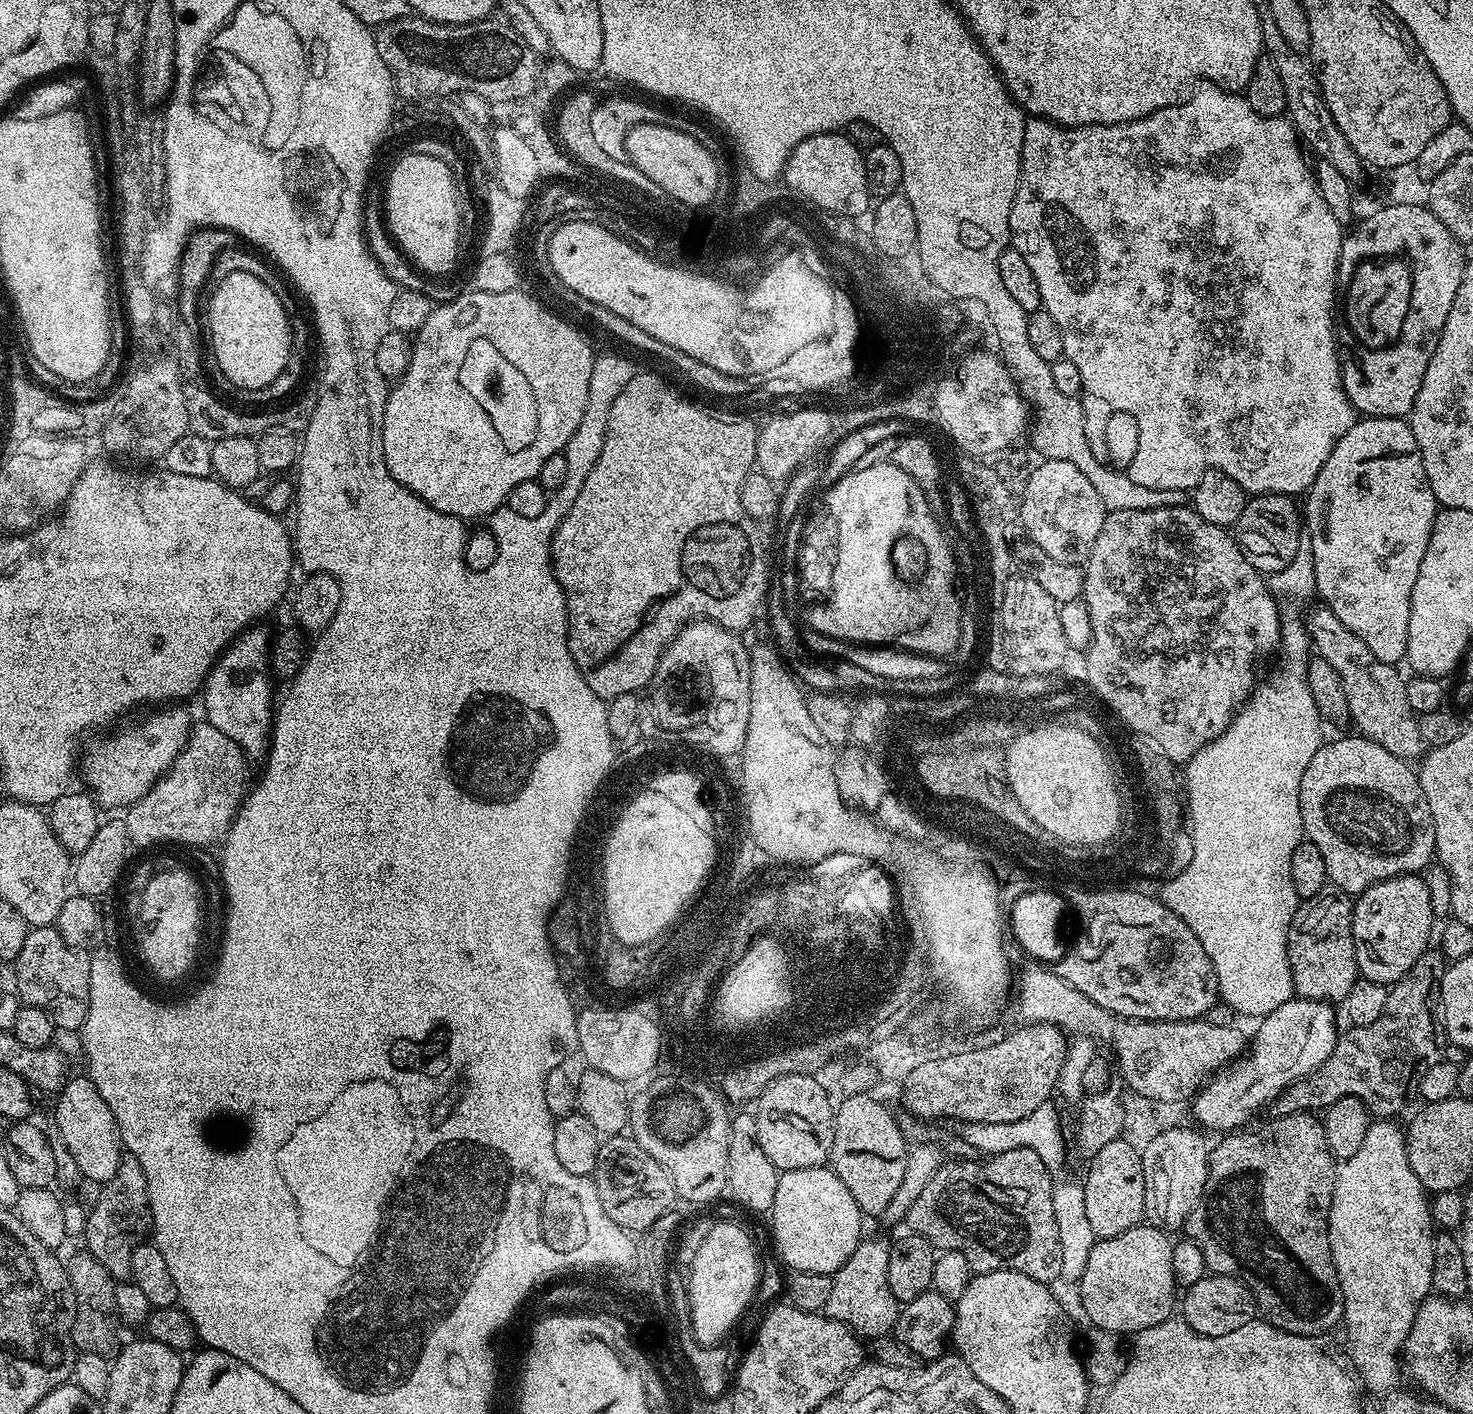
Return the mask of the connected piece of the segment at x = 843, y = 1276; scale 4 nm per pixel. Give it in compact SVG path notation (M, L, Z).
M861 1239L860 1244L846 1258L846 1262L832 1273L832 1285L830 1286L830 1299L826 1301L823 1315L842 1322L846 1327L864 1338L887 1336L896 1327L896 1319L900 1317L901 1304L890 1294L890 1281L886 1279L886 1269L890 1266L890 1244L884 1240Z

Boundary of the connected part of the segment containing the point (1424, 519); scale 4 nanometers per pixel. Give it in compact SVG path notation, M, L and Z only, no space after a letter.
M1395 416L1357 419L1350 430L1338 438L1334 450L1330 450L1330 458L1326 458L1326 466L1318 470L1318 478L1314 478L1306 499L1308 509L1303 509L1302 516L1306 521L1306 538L1312 543L1314 554L1316 596L1324 599L1321 600L1323 607L1333 611L1347 630L1366 642L1375 657L1399 665L1408 655L1410 598L1438 511L1411 423Z

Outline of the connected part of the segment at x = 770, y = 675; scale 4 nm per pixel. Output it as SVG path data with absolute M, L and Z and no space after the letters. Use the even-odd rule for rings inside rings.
M765 642L757 648L753 647L750 655L750 722L746 726L746 742L743 746L746 758L741 769L746 773L748 812L750 823L756 831L756 840L765 843L765 847L772 851L772 856L785 856L796 862L807 860L807 865L810 866L839 852L858 854L868 862L894 859L897 837L888 828L877 823L871 815L849 807L835 784L834 760L820 760L820 748L825 744L824 739L818 735L814 721L810 718L810 710L806 710L806 696L801 685L782 663L780 653L771 643Z

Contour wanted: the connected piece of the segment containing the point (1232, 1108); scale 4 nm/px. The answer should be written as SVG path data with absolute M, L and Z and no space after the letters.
M1293 998L1287 1000L1278 1010L1274 1010L1268 1016L1259 1021L1256 1033L1250 1036L1250 1052L1252 1048L1252 1057L1249 1058L1248 1064L1244 1058L1237 1059L1231 1066L1215 1073L1205 1083L1204 1087L1196 1093L1190 1104L1190 1112L1195 1116L1201 1129L1209 1128L1216 1134L1232 1134L1237 1130L1243 1129L1244 1124L1251 1118L1252 1112L1259 1108L1267 1109L1286 1090L1295 1080L1300 1080L1304 1076L1309 1076L1330 1054L1336 1049L1338 1031L1336 1032L1336 1012L1331 1003L1327 1000L1306 1000L1303 998Z

